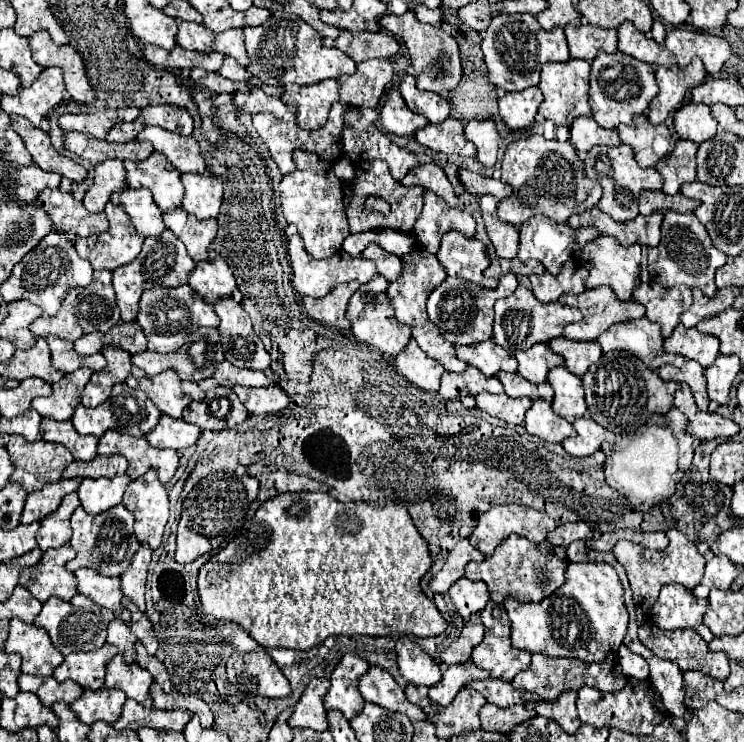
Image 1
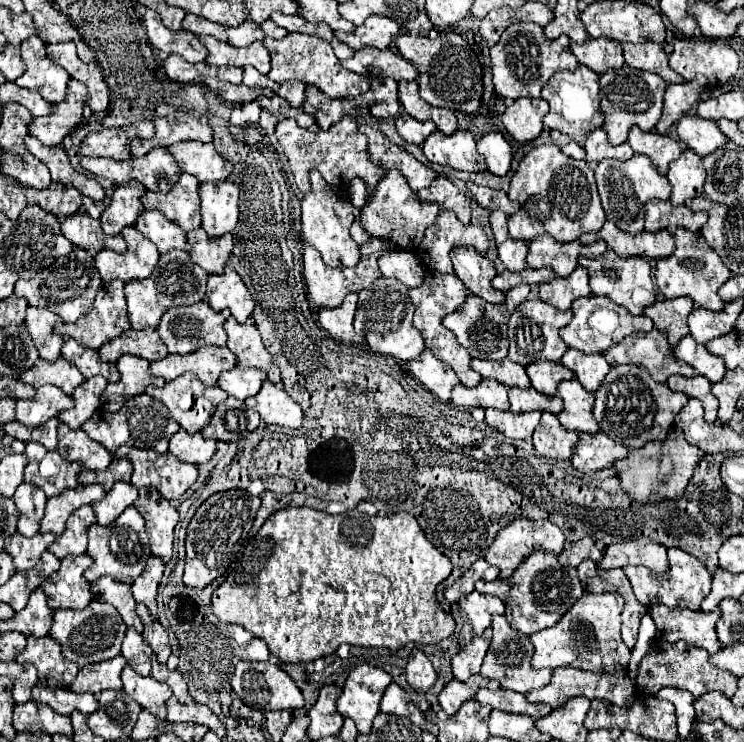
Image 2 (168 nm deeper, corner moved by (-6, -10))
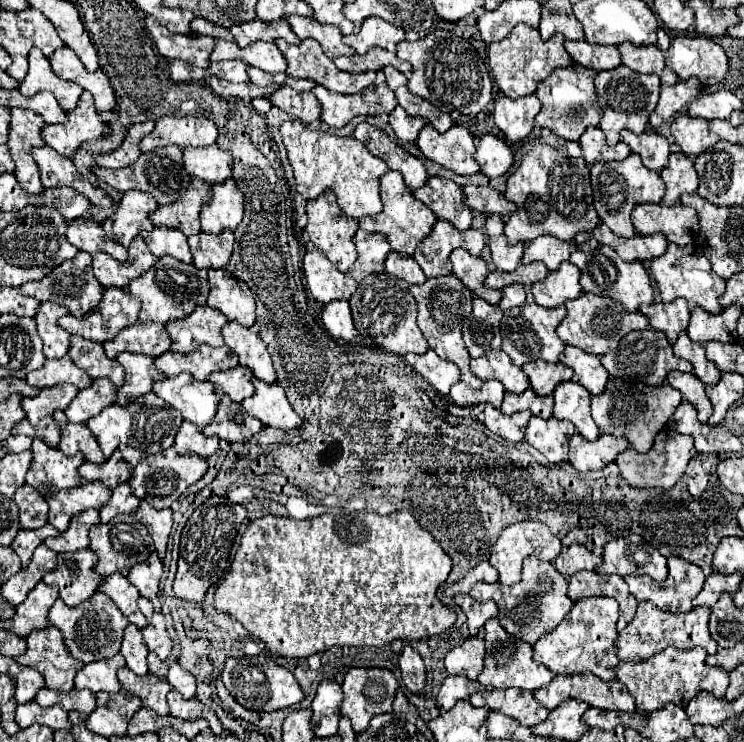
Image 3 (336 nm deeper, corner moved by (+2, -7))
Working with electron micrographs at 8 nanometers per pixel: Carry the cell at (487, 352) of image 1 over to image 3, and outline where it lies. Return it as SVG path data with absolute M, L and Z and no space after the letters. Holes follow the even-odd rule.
M492 350L480 358L470 360L470 370L482 380L500 380L504 388L514 394L530 388L528 376L502 350Z

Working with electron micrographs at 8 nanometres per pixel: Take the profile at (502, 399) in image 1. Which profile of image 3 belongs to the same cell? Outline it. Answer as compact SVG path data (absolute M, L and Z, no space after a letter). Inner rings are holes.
M486 404L484 408L484 424L490 432L502 436L508 442L522 442L524 440L524 428L532 414L530 412L516 412L516 414L502 414L500 410Z

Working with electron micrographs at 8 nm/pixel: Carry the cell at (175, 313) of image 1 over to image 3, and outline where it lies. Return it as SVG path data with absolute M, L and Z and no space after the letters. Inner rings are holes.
M198 306L190 316L184 316L182 320L170 320L166 324L166 332L172 338L170 350L174 352L194 352L200 344L210 346L222 346L222 326L226 324L226 316L210 306Z

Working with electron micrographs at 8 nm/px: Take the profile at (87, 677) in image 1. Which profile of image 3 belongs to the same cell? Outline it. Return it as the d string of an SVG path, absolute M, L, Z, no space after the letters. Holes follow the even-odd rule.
M116 654L112 658L106 658L106 660L98 660L98 662L90 662L90 664L84 664L78 672L76 672L76 678L74 678L74 688L76 690L82 690L82 688L88 688L90 692L118 692L120 690L120 684L118 684L118 678L116 678L116 670L124 666L124 656L122 654Z

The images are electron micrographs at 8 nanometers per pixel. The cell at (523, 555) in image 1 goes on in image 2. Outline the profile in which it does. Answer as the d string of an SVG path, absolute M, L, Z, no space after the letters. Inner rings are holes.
M534 551L518 571L510 579L496 579L496 581L478 581L476 591L484 595L500 597L506 605L506 619L508 623L522 631L524 635L532 635L546 627L554 627L562 615L582 597L580 579L574 567L562 567L558 563L558 555L548 551Z

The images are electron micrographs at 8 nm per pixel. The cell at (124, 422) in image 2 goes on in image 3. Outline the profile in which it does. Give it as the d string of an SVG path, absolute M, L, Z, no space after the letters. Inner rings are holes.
M148 392L146 396L140 396L138 400L130 402L128 406L108 406L104 408L98 416L90 418L86 422L86 426L92 430L92 434L98 438L98 444L102 448L102 454L108 458L118 444L128 444L132 448L138 448L144 454L156 454L156 452L164 452L166 448L170 448L174 444L174 434L182 424L182 416L170 406L166 404L162 398L158 398L156 394Z

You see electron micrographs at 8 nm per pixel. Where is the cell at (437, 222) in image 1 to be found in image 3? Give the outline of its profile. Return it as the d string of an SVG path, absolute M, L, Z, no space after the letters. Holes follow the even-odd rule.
M436 220L432 232L418 244L414 252L414 260L420 264L428 278L432 276L446 276L452 272L450 266L450 252L456 248L466 248L474 256L478 256L484 248L484 234L480 230L456 230L446 220Z

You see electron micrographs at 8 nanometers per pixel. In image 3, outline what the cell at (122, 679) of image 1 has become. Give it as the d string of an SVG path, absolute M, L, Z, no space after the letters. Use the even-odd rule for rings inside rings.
M126 666L118 670L118 680L120 680L120 684L122 684L124 690L134 692L142 700L142 706L152 708L160 716L166 716L168 714L166 694L170 692L170 686L168 686L166 680L162 680L162 678L158 678L154 674L136 676Z

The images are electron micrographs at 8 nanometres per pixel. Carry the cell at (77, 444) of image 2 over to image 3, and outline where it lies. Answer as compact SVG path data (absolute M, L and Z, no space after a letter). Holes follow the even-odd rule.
M54 412L54 422L60 426L60 444L58 448L66 456L74 456L76 452L84 454L84 460L90 464L102 464L106 458L100 452L96 436L86 428L86 424L70 424L64 412Z

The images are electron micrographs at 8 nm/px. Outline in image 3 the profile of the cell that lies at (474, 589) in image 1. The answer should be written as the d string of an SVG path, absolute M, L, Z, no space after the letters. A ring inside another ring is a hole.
M458 594L458 596L454 596L454 602L466 614L466 618L468 618L468 630L470 630L472 636L478 634L478 630L484 626L486 620L498 616L498 606L494 604L494 600L476 602L470 594Z

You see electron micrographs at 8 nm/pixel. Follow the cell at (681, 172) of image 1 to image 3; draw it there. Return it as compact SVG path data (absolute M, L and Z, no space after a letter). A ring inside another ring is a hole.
M684 152L670 154L670 162L660 172L660 176L666 184L666 194L662 198L662 204L666 206L678 204L684 192L696 192L698 188L698 174L694 170L694 160L688 158Z

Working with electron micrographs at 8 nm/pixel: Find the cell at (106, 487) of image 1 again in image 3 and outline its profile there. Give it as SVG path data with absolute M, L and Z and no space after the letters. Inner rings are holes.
M126 482L118 484L118 488L112 490L112 498L108 504L100 508L100 522L110 522L116 514L132 514L138 508L140 500L130 492L130 486Z

